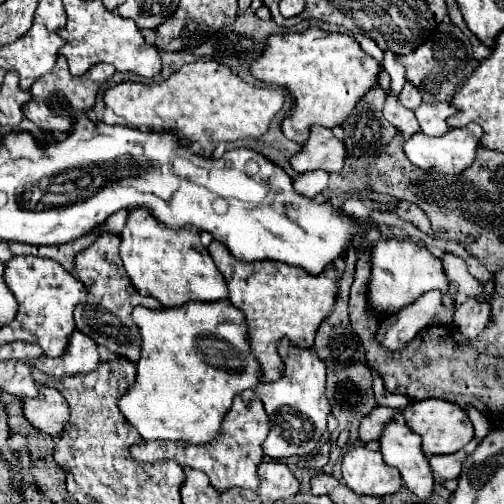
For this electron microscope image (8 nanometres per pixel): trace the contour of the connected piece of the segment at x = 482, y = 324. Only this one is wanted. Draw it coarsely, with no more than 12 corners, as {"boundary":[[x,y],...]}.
{"boundary":[[468,298],[452,322],[466,340],[488,326],[490,304]]}

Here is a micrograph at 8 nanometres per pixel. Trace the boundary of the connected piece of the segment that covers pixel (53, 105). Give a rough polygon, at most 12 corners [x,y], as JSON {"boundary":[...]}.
{"boundary":[[64,56],[40,76],[22,112],[42,130],[68,132],[116,72],[94,64],[72,76]]}

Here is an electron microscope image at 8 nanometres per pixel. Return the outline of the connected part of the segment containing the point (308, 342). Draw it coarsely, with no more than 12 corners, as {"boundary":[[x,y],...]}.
{"boundary":[[208,246],[244,312],[262,384],[278,380],[282,336],[312,348],[332,312],[336,268],[244,264]]}

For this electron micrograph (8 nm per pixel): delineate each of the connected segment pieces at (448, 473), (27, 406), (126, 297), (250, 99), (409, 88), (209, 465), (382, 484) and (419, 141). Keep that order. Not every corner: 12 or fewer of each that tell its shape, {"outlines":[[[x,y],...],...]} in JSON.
{"outlines":[[[478,440],[460,452],[432,456],[434,478],[438,482],[458,478],[462,462],[474,452]],[[40,386],[22,398],[36,430],[58,436],[68,422],[68,402],[58,390]],[[102,232],[76,254],[86,304],[76,328],[98,346],[140,358],[130,312],[142,302]],[[214,60],[120,82],[104,104],[138,130],[260,138],[280,88]],[[410,82],[404,84],[400,102],[414,110],[422,104],[422,96]],[[236,396],[208,444],[142,440],[140,464],[172,458],[218,490],[256,490],[270,422]],[[364,446],[342,460],[344,484],[364,496],[402,488],[398,468]],[[450,128],[402,144],[422,170],[460,174],[474,162],[482,128]]]}

